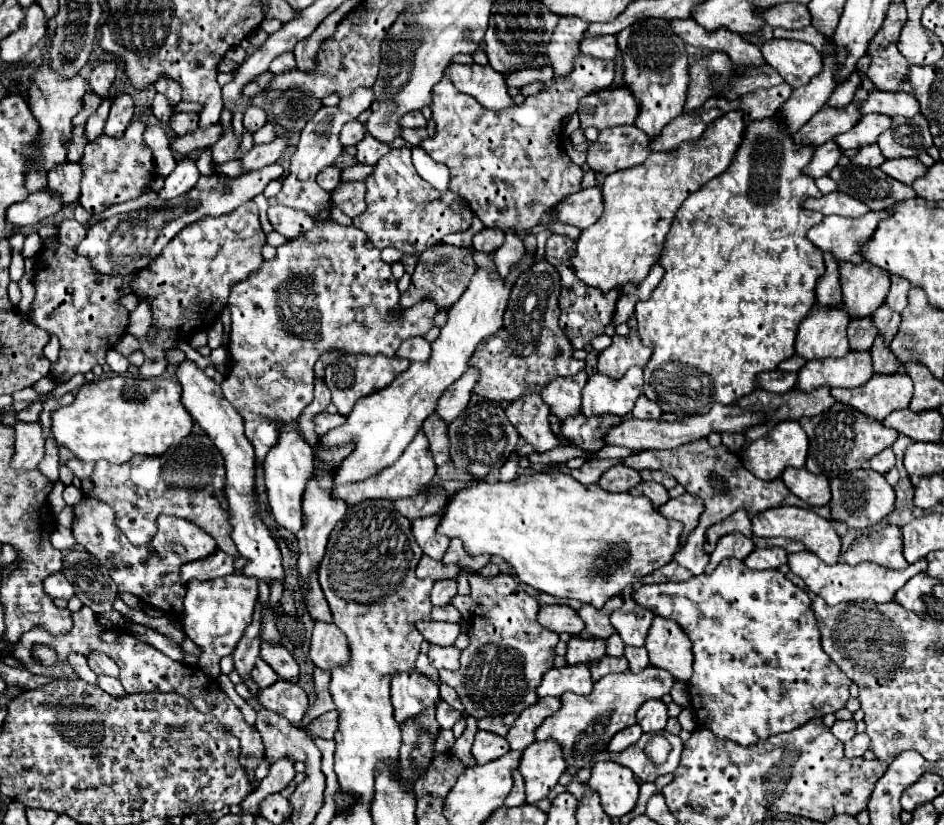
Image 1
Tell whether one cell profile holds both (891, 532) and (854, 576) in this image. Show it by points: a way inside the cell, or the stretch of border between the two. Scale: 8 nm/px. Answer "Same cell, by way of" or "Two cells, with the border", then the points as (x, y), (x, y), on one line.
Two cells, with the border (842, 561), (853, 566), (869, 561), (870, 563), (895, 570), (905, 569), (909, 564)

